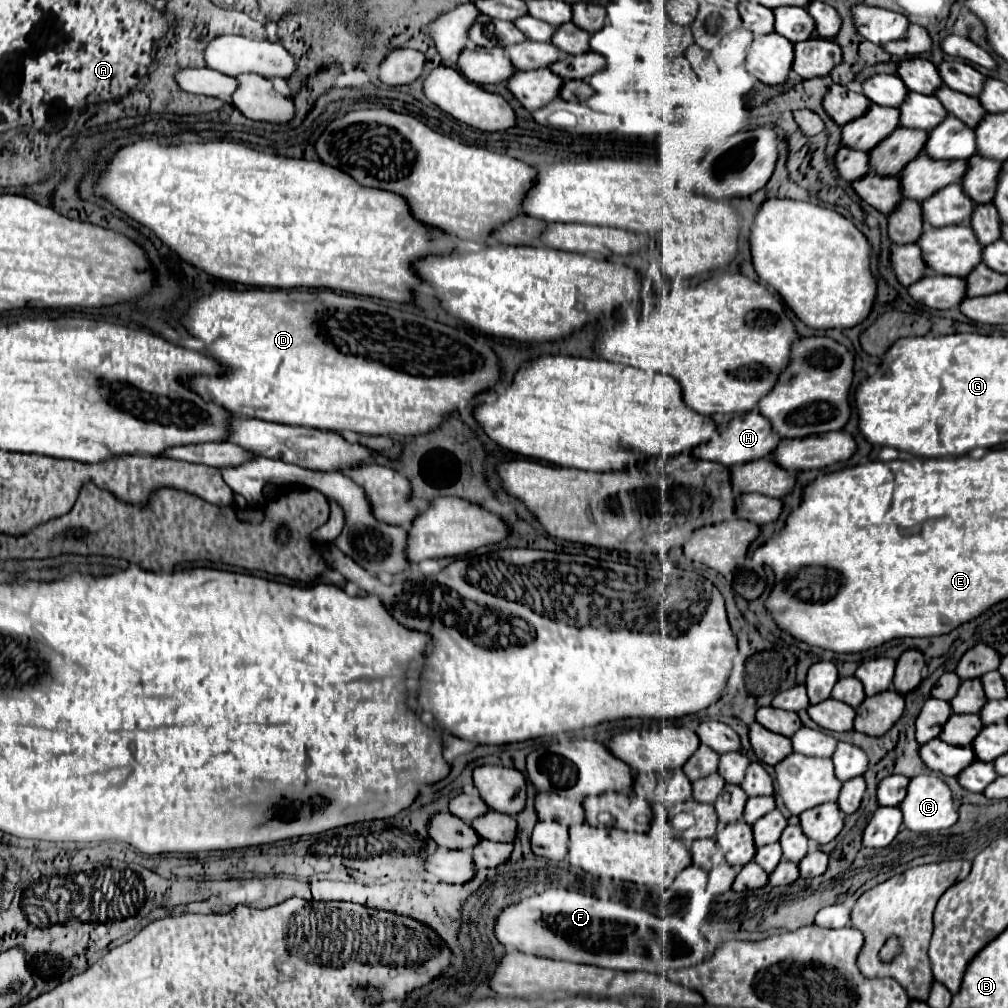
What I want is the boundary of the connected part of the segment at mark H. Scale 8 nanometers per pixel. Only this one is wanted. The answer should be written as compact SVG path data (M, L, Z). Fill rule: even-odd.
M751 411L751 413L735 417L727 427L721 429L717 439L711 439L711 441L695 447L693 455L699 459L717 461L717 463L723 463L727 467L735 467L735 465L743 465L743 463L749 463L755 459L771 457L773 451L777 449L779 441L781 441L781 437L777 437L773 433L771 421L767 417L761 417L761 413L757 413L757 411Z

